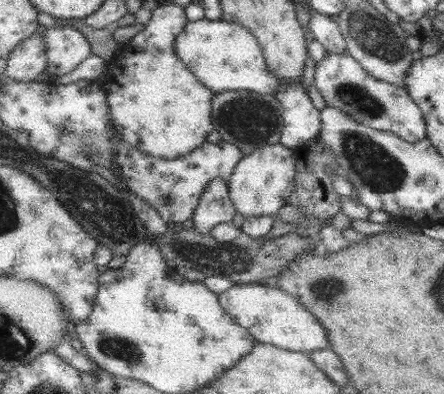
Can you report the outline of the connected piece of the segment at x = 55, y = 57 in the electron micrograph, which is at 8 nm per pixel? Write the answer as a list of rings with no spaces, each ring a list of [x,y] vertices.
[[[60,25],[42,30],[48,45],[49,70],[54,80],[76,71],[86,59],[93,56],[92,43],[82,30]]]

